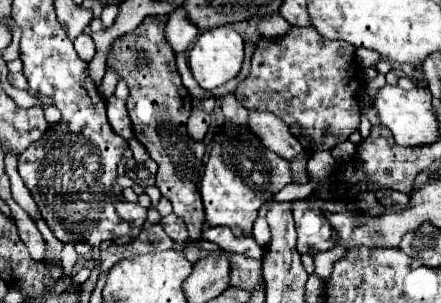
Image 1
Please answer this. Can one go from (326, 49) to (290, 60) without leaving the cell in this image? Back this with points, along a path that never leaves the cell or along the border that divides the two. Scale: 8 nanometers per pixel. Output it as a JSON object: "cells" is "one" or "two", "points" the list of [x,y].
{"cells":"one","points":[[319,57]]}

